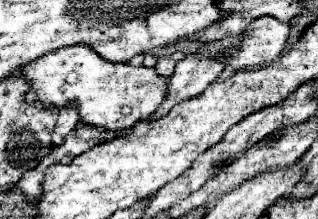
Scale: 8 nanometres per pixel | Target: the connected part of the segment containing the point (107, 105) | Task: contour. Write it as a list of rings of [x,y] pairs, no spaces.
[[[84,44],[48,52],[48,56],[24,66],[22,74],[32,82],[32,92],[26,94],[26,100],[40,100],[56,108],[78,100],[78,112],[86,124],[112,132],[126,130],[138,120],[152,116],[164,102],[168,90],[168,78],[160,76],[154,68],[104,60],[92,48],[84,48]]]

